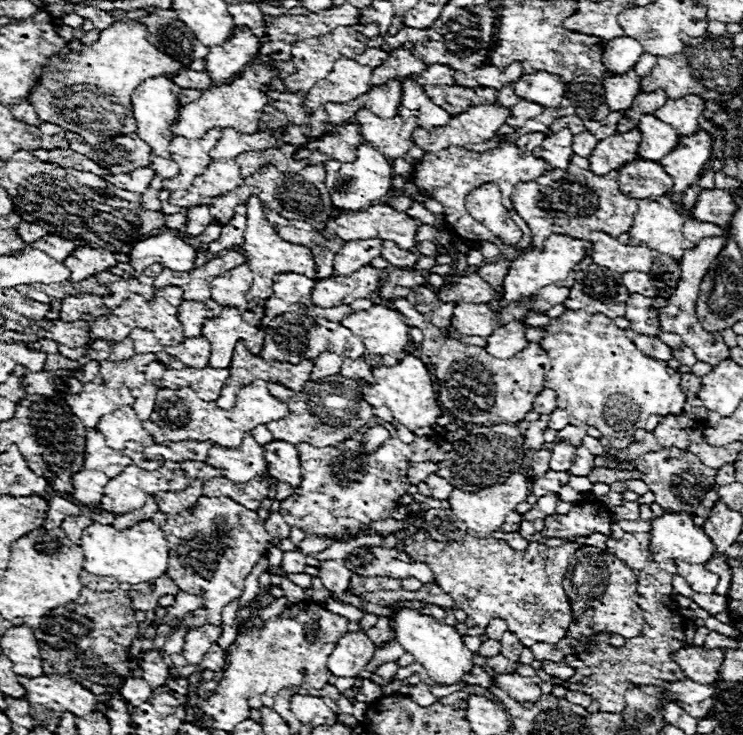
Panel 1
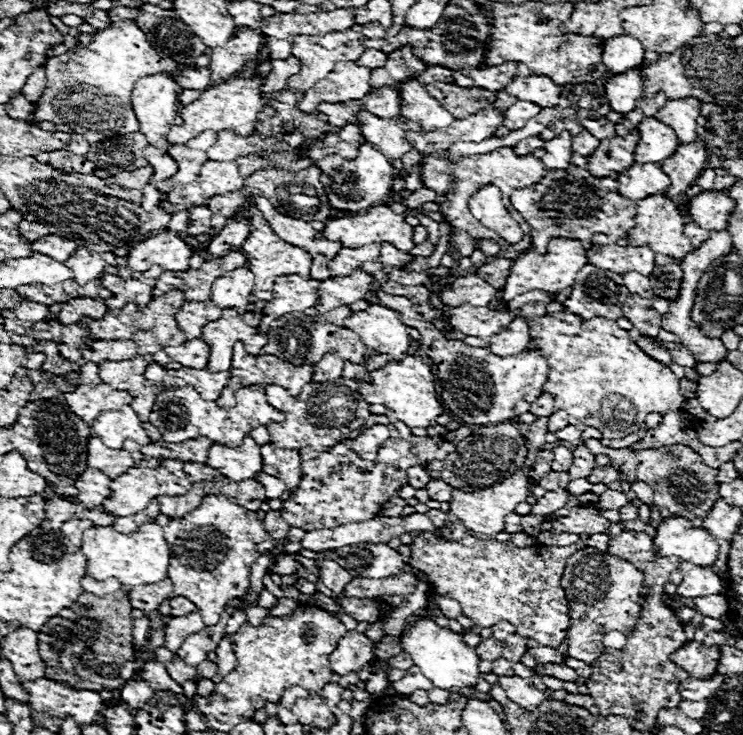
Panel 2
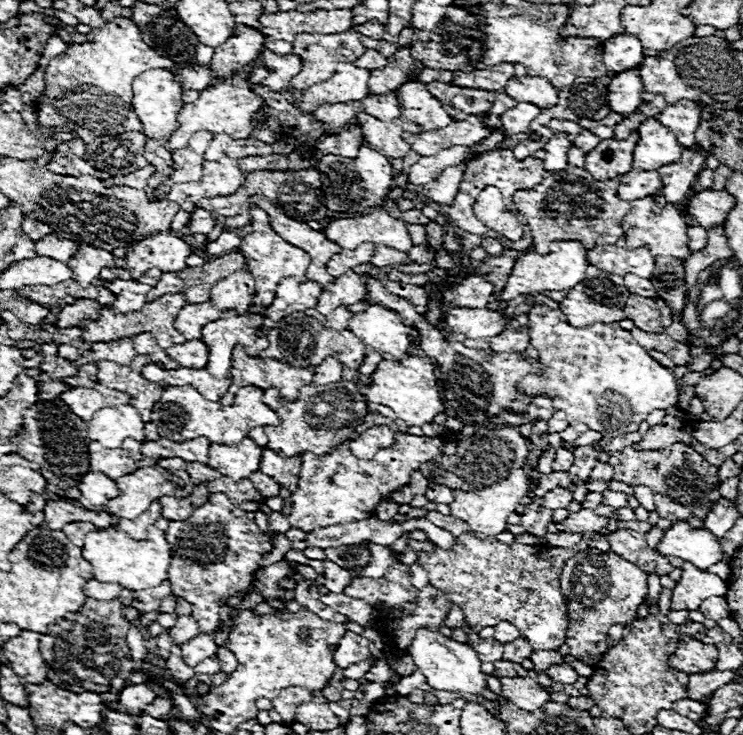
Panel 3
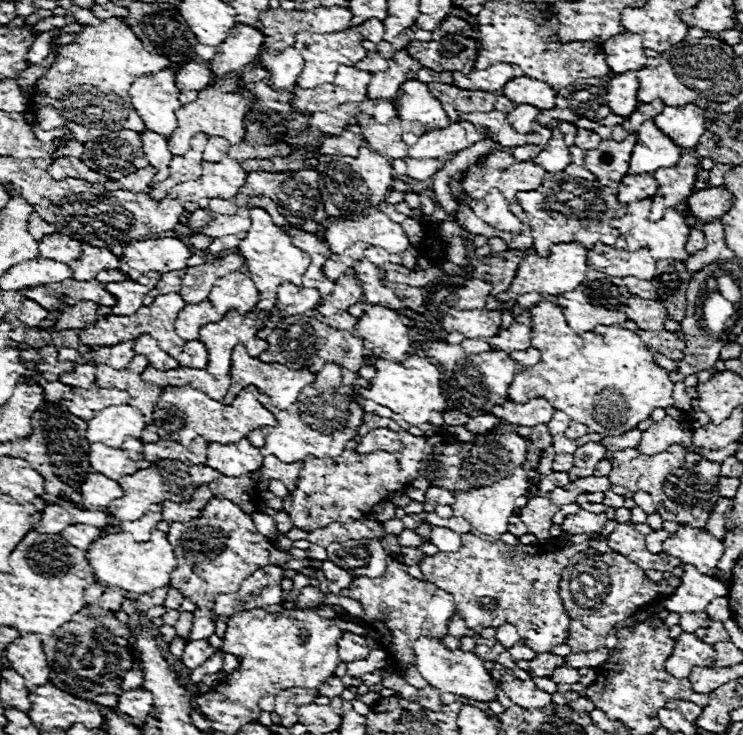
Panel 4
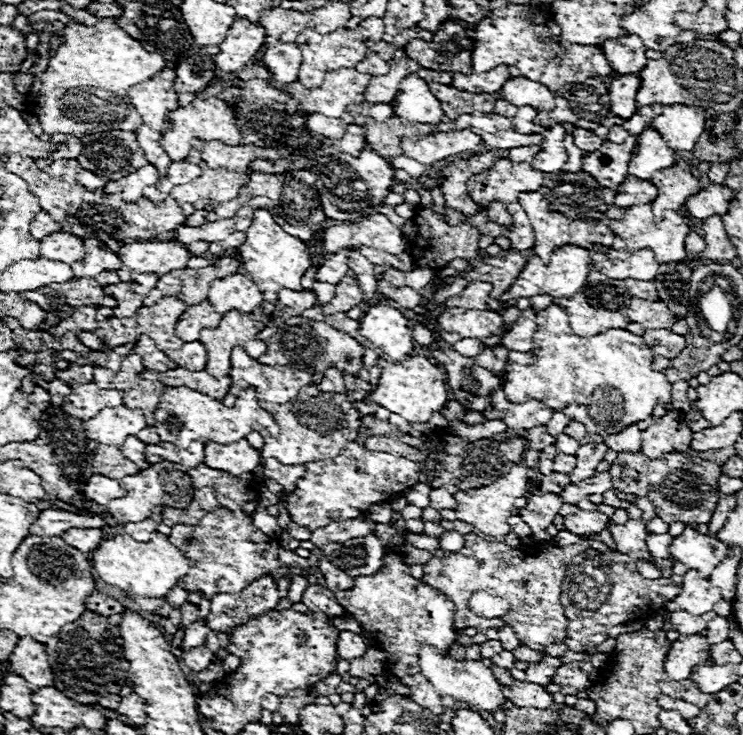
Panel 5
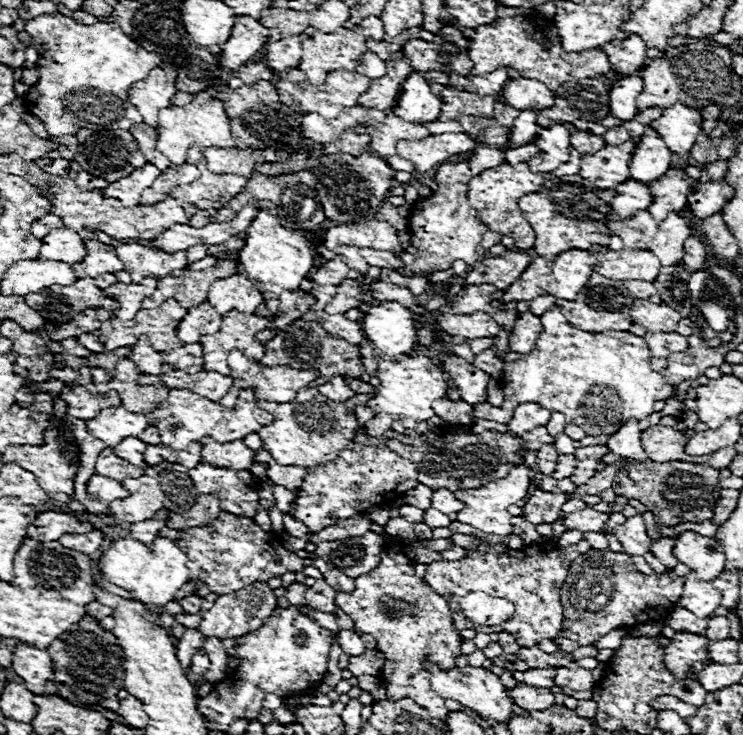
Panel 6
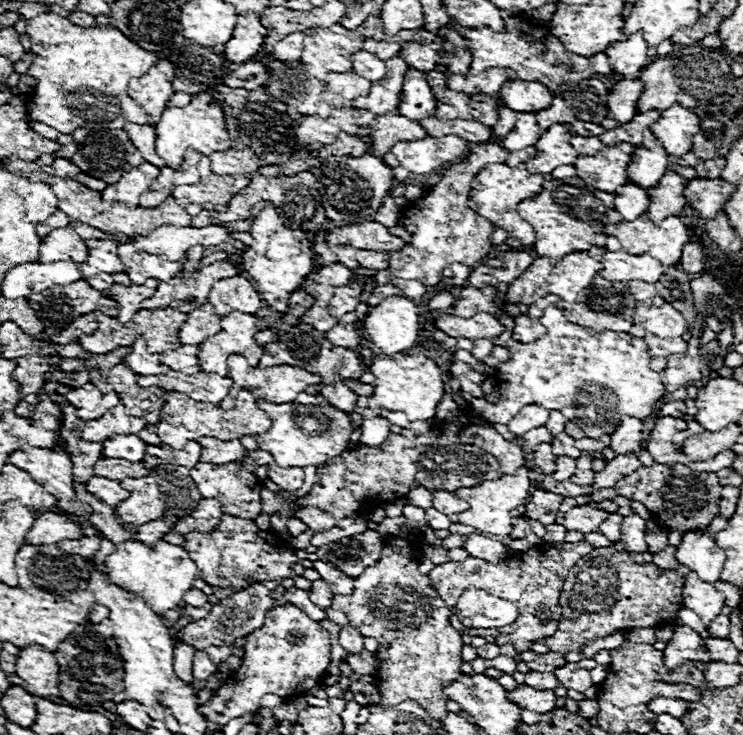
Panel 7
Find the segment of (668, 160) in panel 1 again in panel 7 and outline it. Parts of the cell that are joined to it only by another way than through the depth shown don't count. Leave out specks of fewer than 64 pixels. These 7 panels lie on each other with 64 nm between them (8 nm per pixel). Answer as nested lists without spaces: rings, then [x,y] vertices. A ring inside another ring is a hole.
[[[666,172],[666,176],[648,190],[650,206],[646,214],[654,224],[660,224],[668,216],[676,216],[688,204],[684,196],[686,184],[688,180],[684,176],[678,176],[676,172]]]

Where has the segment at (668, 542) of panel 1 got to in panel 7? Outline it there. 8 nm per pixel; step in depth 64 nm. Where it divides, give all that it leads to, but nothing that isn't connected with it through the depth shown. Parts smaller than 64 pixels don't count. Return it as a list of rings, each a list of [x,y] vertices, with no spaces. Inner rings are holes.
[[[688,532],[682,536],[682,544],[676,550],[680,564],[688,566],[698,574],[700,580],[716,582],[726,562],[726,554],[716,546],[714,538],[700,532]]]

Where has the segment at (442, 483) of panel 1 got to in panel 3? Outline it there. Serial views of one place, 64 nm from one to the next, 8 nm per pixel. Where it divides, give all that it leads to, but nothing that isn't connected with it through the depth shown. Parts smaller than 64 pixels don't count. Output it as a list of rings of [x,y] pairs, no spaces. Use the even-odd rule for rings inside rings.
[[[430,484],[428,490],[426,490],[426,498],[436,502],[436,504],[450,504],[450,502],[454,502],[452,490],[446,488],[446,486],[440,486],[440,484]]]

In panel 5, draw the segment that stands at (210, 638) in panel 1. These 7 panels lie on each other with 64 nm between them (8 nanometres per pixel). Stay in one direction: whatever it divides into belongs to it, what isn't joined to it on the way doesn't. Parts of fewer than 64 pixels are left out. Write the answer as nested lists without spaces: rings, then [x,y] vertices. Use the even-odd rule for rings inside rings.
[[[198,646],[198,648],[190,650],[190,652],[186,652],[186,654],[182,656],[182,660],[184,660],[184,664],[186,664],[190,670],[200,672],[200,670],[204,670],[204,668],[210,664],[212,652],[210,652],[206,646]]]

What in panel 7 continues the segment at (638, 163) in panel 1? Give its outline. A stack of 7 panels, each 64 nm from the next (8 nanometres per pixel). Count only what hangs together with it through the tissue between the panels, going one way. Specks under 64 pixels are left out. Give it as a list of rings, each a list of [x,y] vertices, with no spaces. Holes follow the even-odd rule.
[[[624,184],[622,188],[618,188],[616,198],[614,198],[614,210],[620,212],[620,216],[626,222],[636,220],[640,214],[646,212],[650,200],[644,188],[638,188],[634,184]]]

